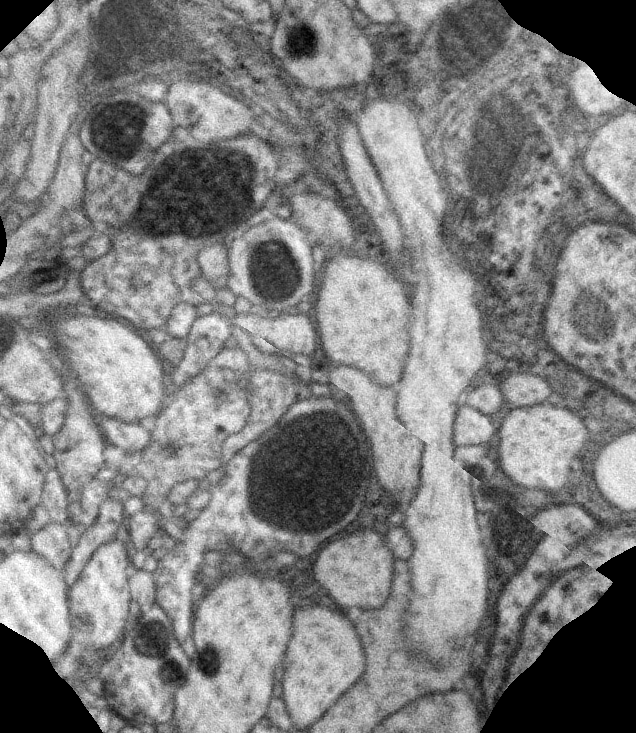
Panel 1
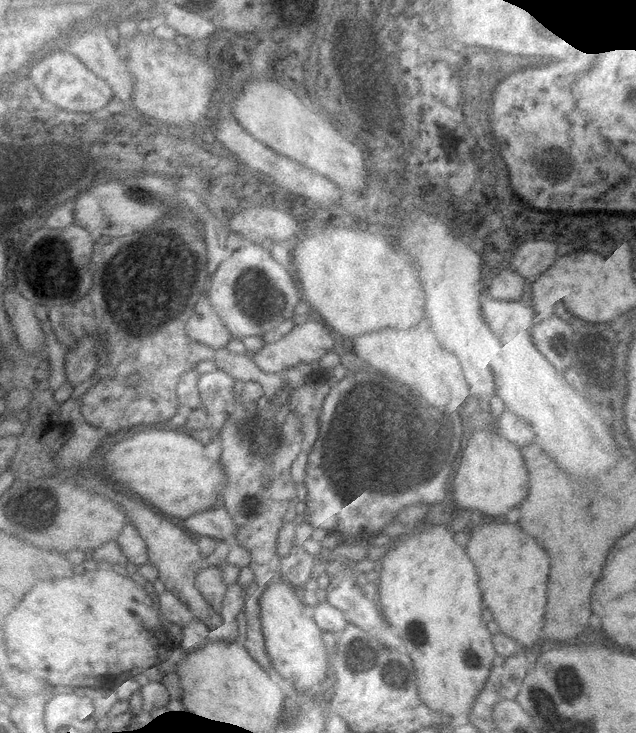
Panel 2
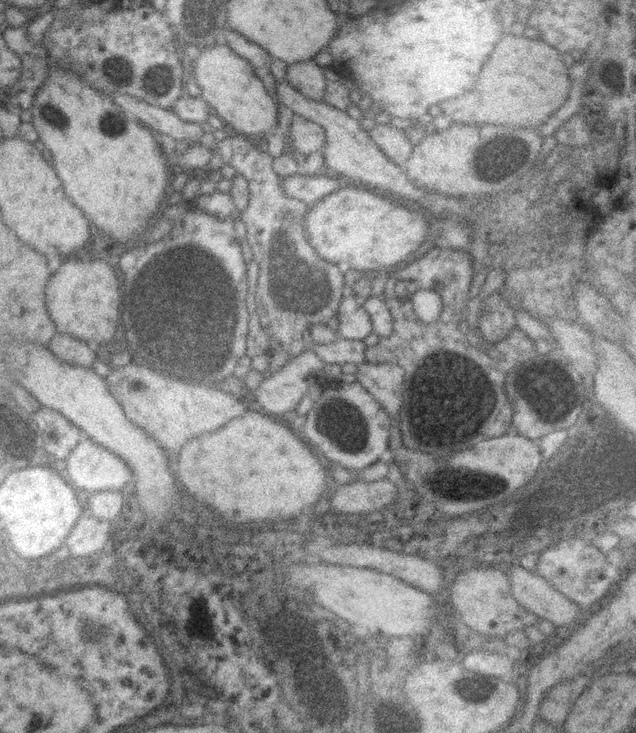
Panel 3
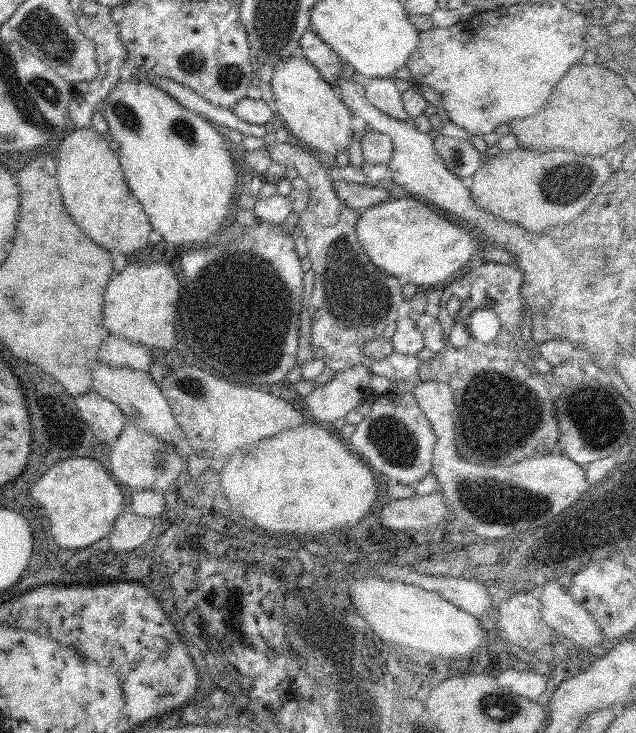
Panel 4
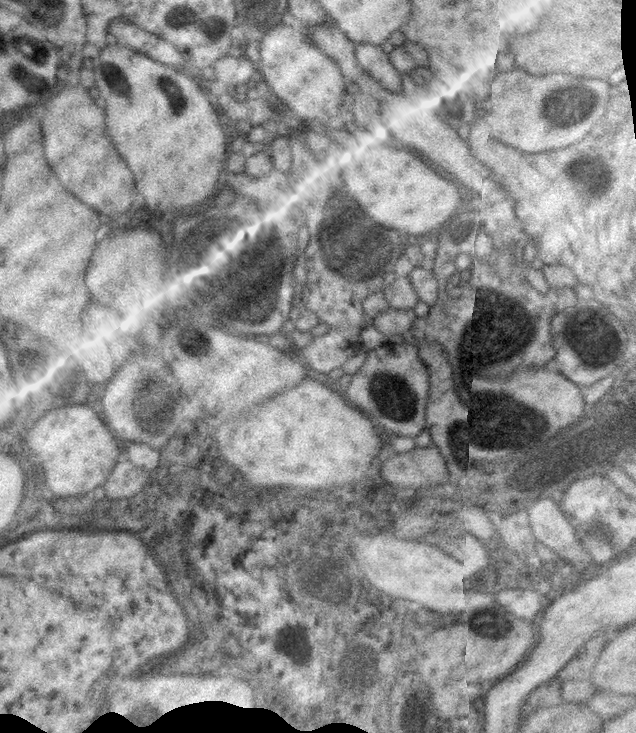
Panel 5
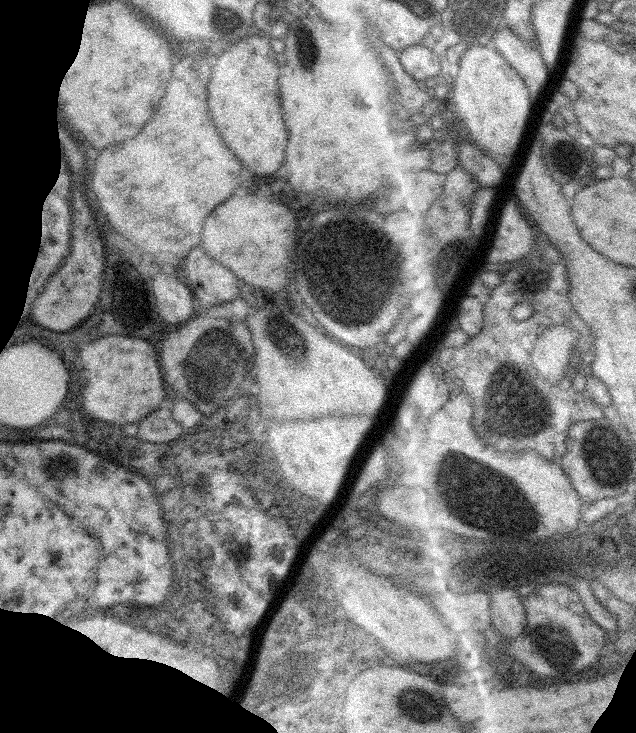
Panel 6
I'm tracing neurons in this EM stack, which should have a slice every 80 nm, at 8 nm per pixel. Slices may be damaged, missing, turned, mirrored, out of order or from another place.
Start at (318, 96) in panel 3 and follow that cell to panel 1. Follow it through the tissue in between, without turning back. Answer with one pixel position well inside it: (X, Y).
(53, 541)

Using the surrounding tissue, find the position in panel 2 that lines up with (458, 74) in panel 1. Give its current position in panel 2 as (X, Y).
(304, 35)

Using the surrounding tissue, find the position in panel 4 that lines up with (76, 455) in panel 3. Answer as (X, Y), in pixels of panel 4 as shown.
(120, 449)

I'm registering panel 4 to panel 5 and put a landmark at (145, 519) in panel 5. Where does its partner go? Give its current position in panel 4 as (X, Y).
(153, 570)

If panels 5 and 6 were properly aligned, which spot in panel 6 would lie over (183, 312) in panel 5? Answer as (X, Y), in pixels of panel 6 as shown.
(277, 292)

